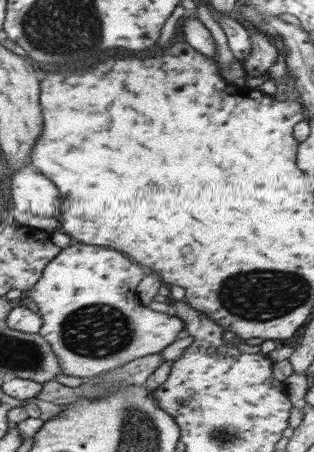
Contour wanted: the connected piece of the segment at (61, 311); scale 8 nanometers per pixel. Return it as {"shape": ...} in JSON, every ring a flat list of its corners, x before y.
{"shape":[[78,243,62,250,45,269,42,279,27,294,36,303,43,325,39,332,58,355,64,375,79,379,96,376,110,369,123,367,137,358,158,354,185,333,180,317,162,314,142,307,136,296,137,288,145,280,144,268,126,258,122,252,108,247]]}

